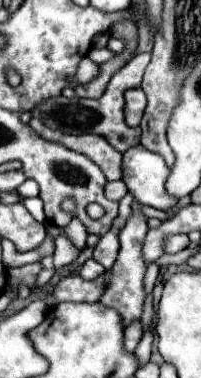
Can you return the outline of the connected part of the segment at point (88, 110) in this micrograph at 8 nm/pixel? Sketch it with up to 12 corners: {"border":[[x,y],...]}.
{"border":[[137,53],[99,99],[47,99],[31,109],[47,127],[103,135],[125,153],[141,128],[123,117],[151,53]]}

